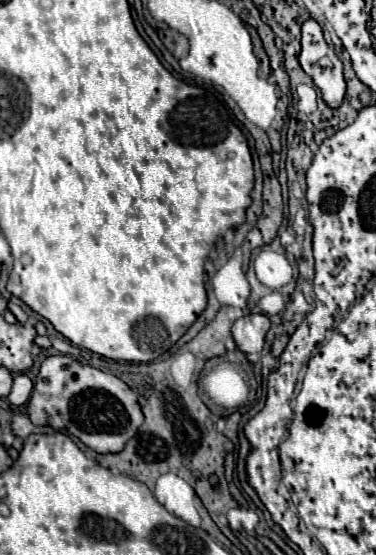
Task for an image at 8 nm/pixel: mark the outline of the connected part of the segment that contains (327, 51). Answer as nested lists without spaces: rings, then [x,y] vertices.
[[[314,19],[304,21],[300,47],[300,65],[304,73],[310,75],[314,85],[322,91],[324,103],[338,109],[346,95],[343,64],[334,53],[334,47],[324,41],[322,27]]]

